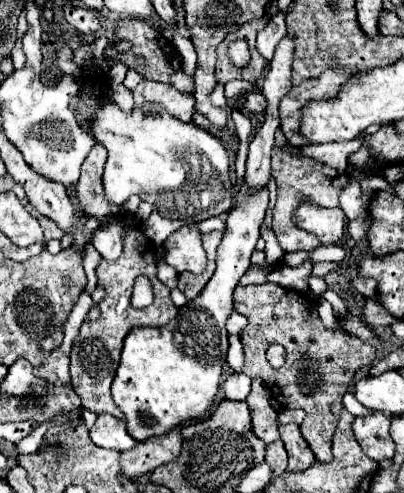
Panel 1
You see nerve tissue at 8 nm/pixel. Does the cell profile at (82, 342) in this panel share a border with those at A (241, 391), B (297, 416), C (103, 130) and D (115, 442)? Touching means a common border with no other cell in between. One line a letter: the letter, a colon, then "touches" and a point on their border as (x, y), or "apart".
A: apart
B: apart
C: touches (147, 237)
D: touches (111, 415)

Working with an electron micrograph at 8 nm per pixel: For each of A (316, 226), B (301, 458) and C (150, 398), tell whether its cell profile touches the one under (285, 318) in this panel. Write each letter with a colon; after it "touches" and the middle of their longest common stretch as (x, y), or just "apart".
A: apart
B: touches (307, 443)
C: touches (233, 296)

